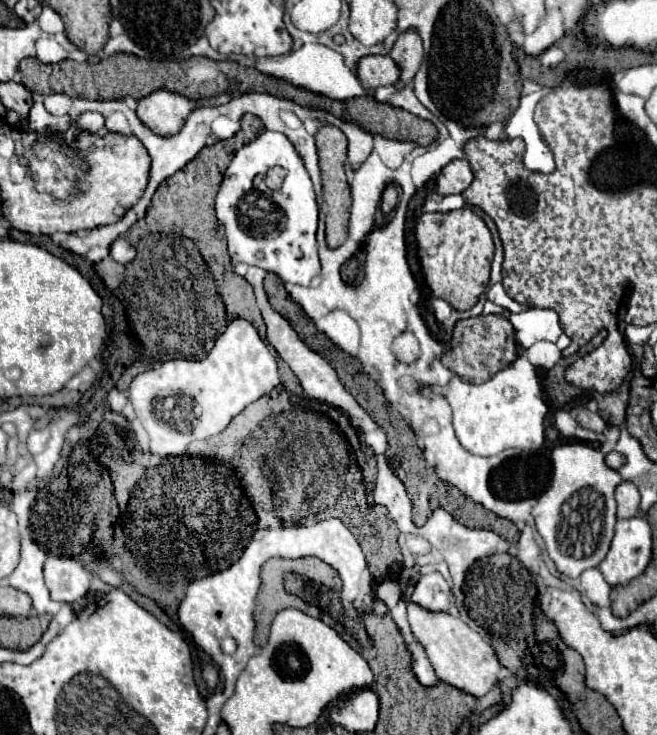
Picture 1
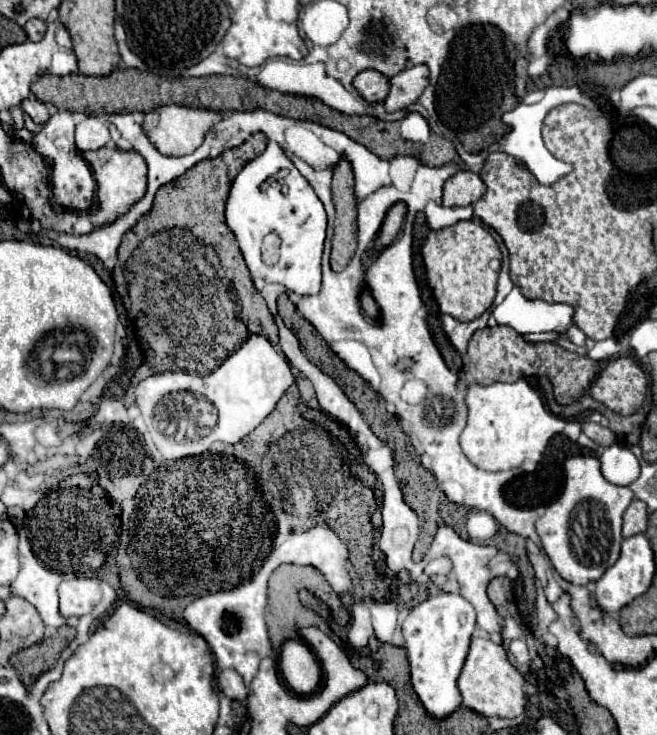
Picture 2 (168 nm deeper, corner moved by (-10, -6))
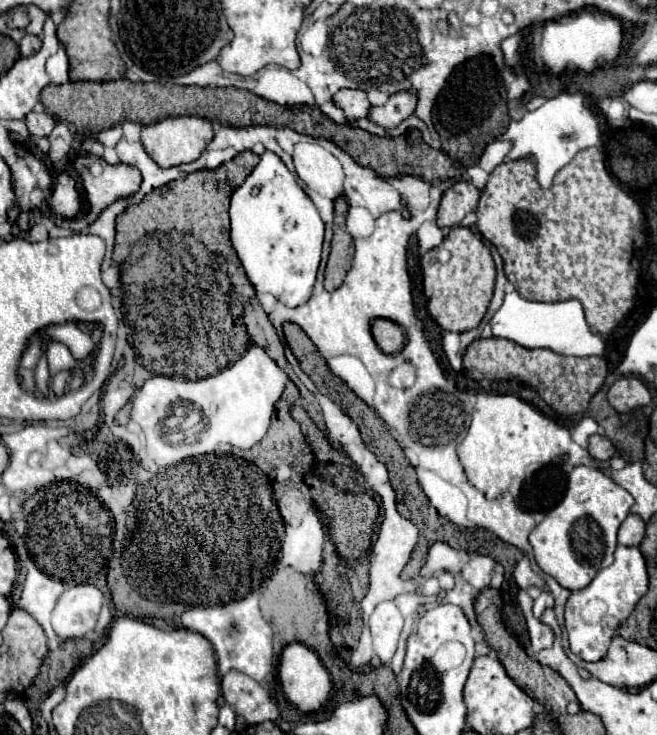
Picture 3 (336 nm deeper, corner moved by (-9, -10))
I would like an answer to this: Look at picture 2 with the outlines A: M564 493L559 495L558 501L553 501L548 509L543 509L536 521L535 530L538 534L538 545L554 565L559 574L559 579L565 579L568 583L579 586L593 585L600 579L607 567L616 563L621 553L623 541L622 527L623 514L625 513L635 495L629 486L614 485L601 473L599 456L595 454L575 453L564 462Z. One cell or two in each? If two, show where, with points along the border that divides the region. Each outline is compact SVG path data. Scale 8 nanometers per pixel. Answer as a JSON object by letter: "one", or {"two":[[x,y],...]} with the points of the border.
{"A":"one"}

